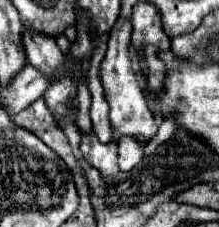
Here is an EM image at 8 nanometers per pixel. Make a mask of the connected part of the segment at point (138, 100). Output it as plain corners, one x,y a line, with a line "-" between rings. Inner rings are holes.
117,21
109,33
109,43
107,43
107,53
105,59
101,61
99,67
105,99
111,109
111,127
119,135
141,135
147,141
151,141
157,135
157,121
155,115
149,111
143,85
139,75
135,75
133,69
133,59
131,59
131,23
129,21

